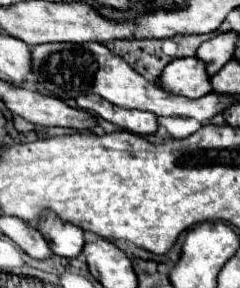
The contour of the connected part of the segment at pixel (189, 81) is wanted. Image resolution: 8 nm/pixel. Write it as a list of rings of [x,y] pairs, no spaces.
[[[185,57],[171,61],[157,81],[165,91],[183,97],[203,97],[213,91],[211,75],[205,71],[205,63],[197,57]]]

